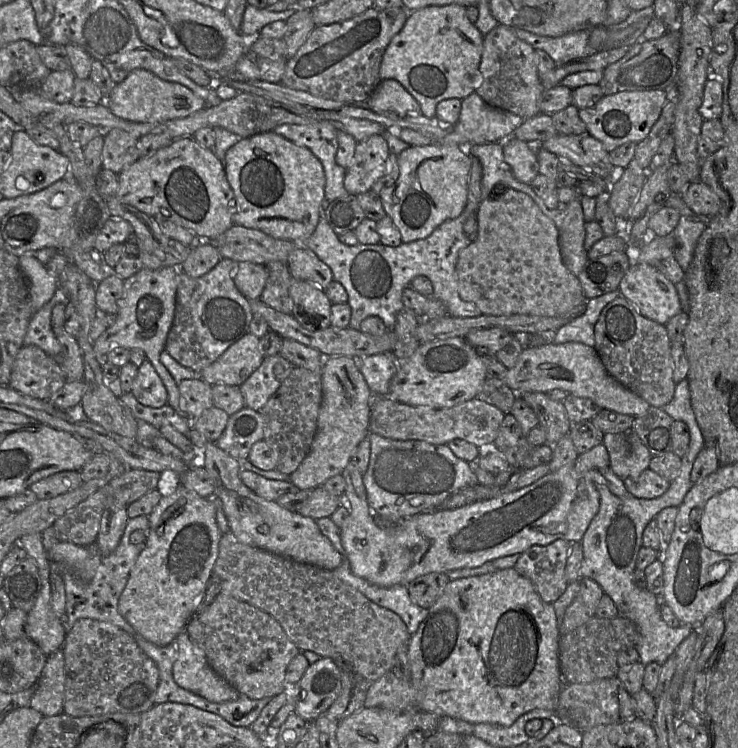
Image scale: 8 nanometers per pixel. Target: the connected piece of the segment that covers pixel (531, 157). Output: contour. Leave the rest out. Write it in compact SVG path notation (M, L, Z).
M510 136L502 142L504 160L511 167L513 175L521 182L530 184L539 174L539 164L536 157L536 150L533 145L523 140Z

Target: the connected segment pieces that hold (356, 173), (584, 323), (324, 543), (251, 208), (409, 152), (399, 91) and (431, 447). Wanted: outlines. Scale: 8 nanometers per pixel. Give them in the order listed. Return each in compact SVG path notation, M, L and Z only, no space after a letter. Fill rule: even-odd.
M375 134L365 140L357 142L352 162L346 169L344 179L345 189L354 195L371 190L374 183L386 173L389 154L390 151L387 141L381 134Z
M616 290L600 297L586 300L584 314L552 333L550 335L551 342L555 344L578 342L594 348L594 326L604 307L619 296L622 295L619 290Z
M210 441L199 454L199 459L214 482L213 497L221 500L230 534L236 541L328 571L340 566L341 555L329 539L321 533L316 520L291 512L281 507L276 501L265 500L243 484L239 478L243 461L231 457L215 442Z
M275 132L243 138L227 150L224 169L236 197L234 224L260 230L274 238L302 243L314 232L322 215L325 173L321 161L305 146L299 146Z
M429 144L429 145L422 145L422 146L410 145L408 148L404 149L398 155L398 164L399 164L398 179L393 185L381 190L379 195L382 200L382 205L385 209L386 214L391 217L395 226L400 231L402 242L407 243L407 242L412 242L415 240L426 238L440 224L442 224L446 220L457 218L464 211L467 204L468 180L469 180L469 175L470 175L471 165L472 165L471 157L469 156L469 153L467 152L465 146L461 146L458 144Z
M395 79L381 80L367 102L379 112L410 116L422 115L417 100Z
M369 434L370 456L363 482L371 511L392 522L436 510L443 501L460 489L476 484L473 466L453 454L446 445L421 440L393 440Z

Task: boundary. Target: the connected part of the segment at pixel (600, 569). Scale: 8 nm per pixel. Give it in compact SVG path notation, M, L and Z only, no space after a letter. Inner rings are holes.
M687 379L676 384L673 399L661 409L673 420L683 421L689 428L689 448L681 459L682 464L678 476L662 496L653 499L636 498L631 494L619 497L606 486L597 485L600 507L581 540L583 560L579 570L580 578L593 579L600 585L603 592L611 597L618 609L618 615L630 619L636 625L640 639L634 648L639 653L639 661L644 665L650 662L662 665L675 654L678 646L694 628L683 623L676 628L668 626L661 615L661 598L651 593L647 588L637 587L633 582L638 552L643 546L642 537L645 527L655 520L657 514L664 508L671 506L678 508L681 505L693 484L691 482L693 463L705 445L703 434L692 408Z

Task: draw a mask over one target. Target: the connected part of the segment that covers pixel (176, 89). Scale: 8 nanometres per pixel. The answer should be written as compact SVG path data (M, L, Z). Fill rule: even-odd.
M135 69L120 83L117 83L110 95L103 101L110 111L125 120L133 122L164 122L188 117L207 104L182 84L165 81L145 69Z

